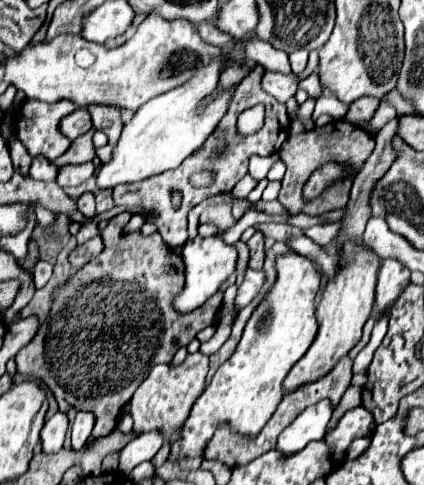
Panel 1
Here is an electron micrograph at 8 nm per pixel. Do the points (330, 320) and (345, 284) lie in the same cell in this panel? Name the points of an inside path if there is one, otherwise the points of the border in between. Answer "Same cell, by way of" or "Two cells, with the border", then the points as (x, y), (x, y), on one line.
Same cell, by way of (344, 303)

